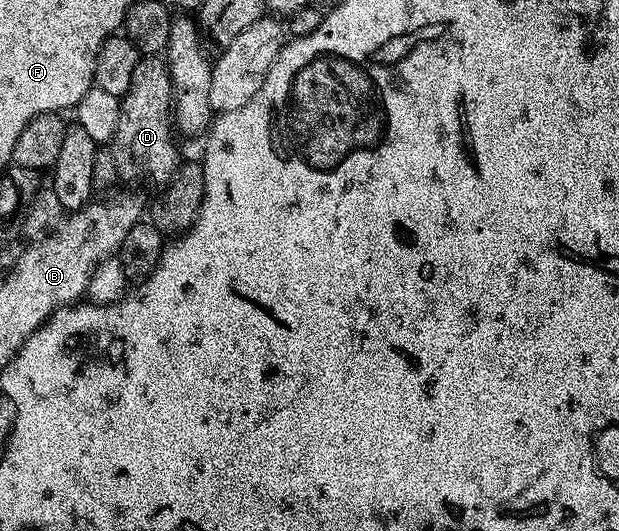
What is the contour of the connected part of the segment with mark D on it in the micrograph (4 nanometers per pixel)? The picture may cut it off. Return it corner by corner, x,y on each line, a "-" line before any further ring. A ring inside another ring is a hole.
141,57
140,63
134,68
134,76
130,79
130,88
119,99
120,111
118,124
110,141
110,153
116,165
116,177
121,183
141,182
144,186
163,188
176,177
182,159
172,154
176,150
174,135
174,122
170,117
172,113
172,81
168,76
168,68
163,57

